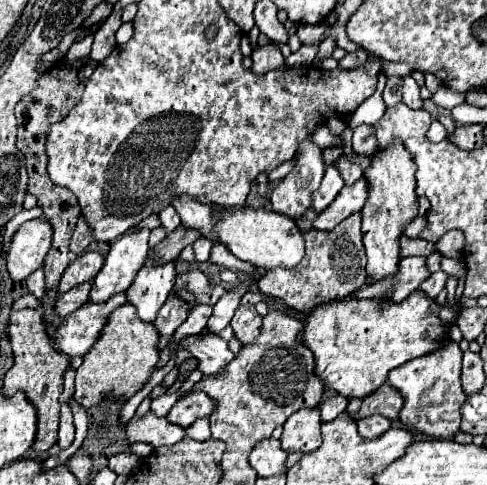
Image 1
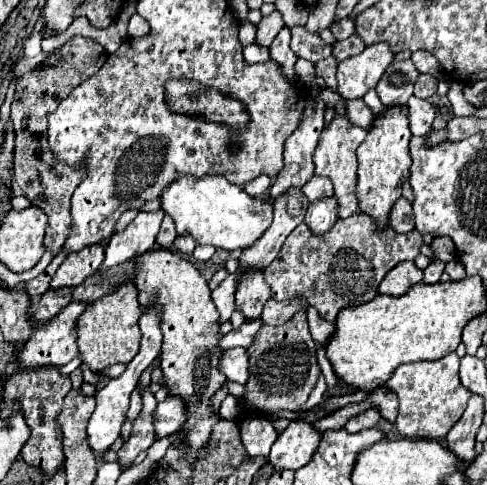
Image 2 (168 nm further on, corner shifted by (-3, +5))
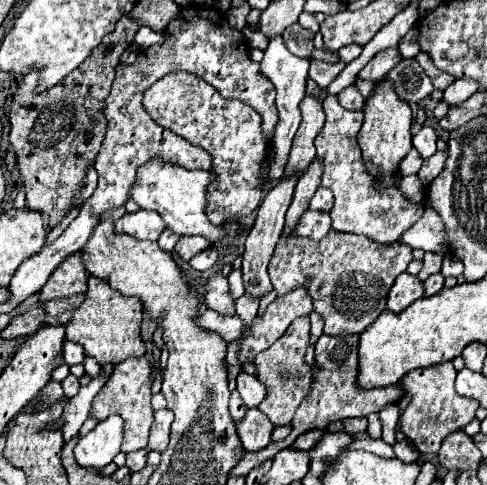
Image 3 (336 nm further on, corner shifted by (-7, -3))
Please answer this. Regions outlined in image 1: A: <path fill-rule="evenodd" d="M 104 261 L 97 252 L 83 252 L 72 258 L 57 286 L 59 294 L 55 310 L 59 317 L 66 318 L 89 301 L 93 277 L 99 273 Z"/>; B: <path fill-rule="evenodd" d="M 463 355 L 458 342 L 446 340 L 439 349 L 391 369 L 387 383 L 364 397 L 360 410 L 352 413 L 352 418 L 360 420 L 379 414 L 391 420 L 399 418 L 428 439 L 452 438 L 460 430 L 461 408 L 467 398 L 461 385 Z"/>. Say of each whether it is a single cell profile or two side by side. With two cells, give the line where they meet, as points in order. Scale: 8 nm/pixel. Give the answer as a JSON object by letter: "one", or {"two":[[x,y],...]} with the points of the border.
{"A":{"two":[[92,281],[88,280],[76,284],[59,294]]},"B":{"two":[[387,382],[401,395],[403,405],[400,409],[399,417]]}}

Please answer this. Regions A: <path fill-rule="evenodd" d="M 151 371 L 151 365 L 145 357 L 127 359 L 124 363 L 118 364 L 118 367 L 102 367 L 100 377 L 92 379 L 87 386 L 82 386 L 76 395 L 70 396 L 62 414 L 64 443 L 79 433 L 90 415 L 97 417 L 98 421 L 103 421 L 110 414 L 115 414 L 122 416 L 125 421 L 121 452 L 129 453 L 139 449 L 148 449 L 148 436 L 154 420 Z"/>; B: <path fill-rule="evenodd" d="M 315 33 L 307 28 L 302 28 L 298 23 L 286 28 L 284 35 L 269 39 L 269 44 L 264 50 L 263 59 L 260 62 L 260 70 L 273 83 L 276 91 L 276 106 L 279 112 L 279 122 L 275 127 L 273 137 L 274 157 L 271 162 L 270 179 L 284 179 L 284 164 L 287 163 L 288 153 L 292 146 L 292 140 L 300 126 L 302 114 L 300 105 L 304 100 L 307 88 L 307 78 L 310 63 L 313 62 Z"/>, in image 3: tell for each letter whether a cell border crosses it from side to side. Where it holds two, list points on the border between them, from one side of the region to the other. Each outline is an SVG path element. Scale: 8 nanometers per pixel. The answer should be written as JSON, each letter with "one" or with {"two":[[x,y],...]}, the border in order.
{"A":{"two":[[114,367],[92,400],[90,414]]},"B":{"two":[[283,35],[286,47],[292,53],[310,62]]}}

